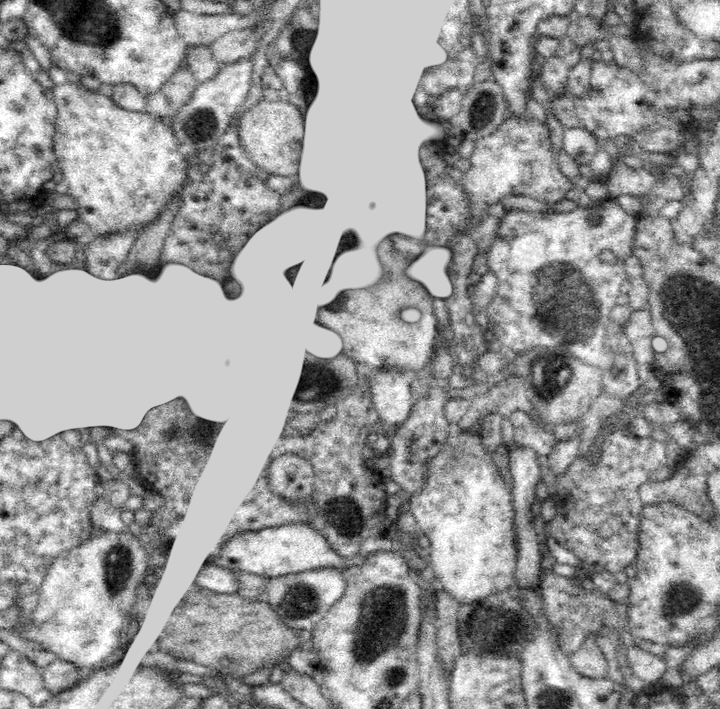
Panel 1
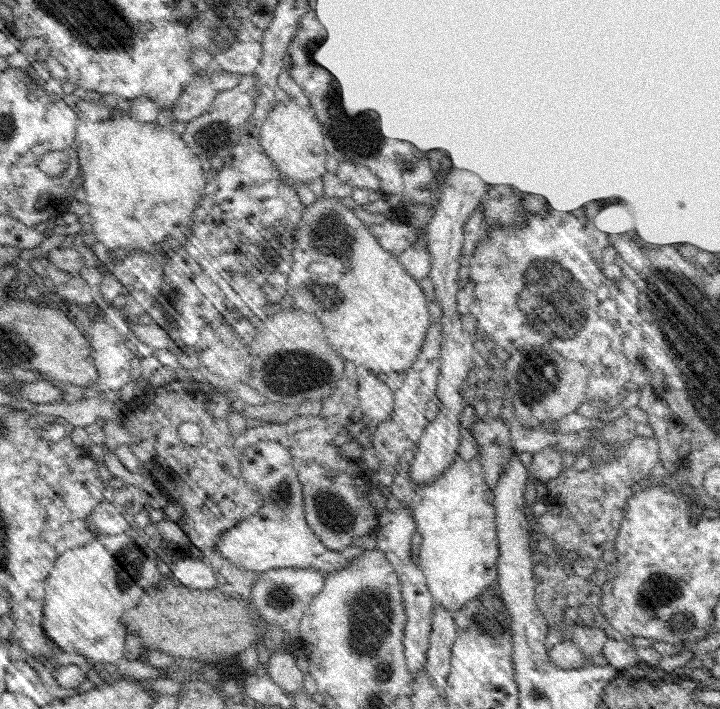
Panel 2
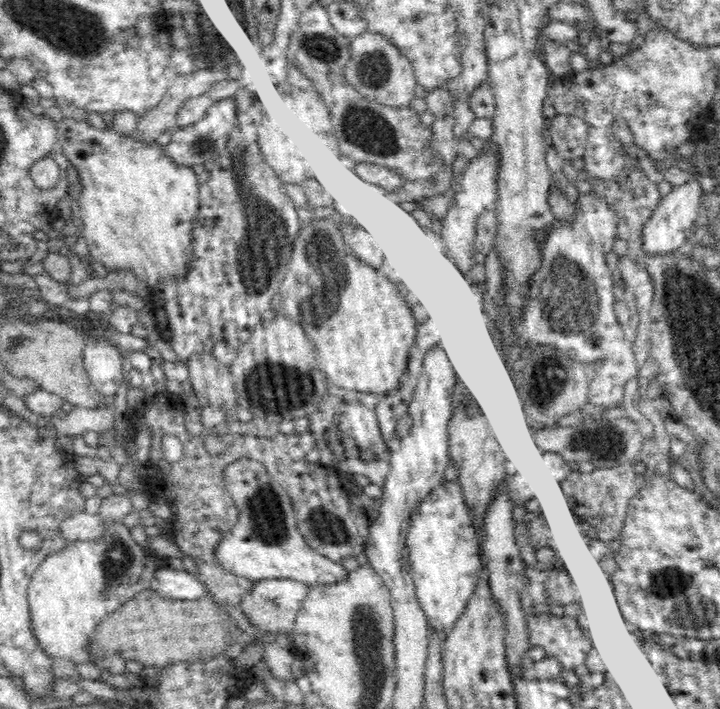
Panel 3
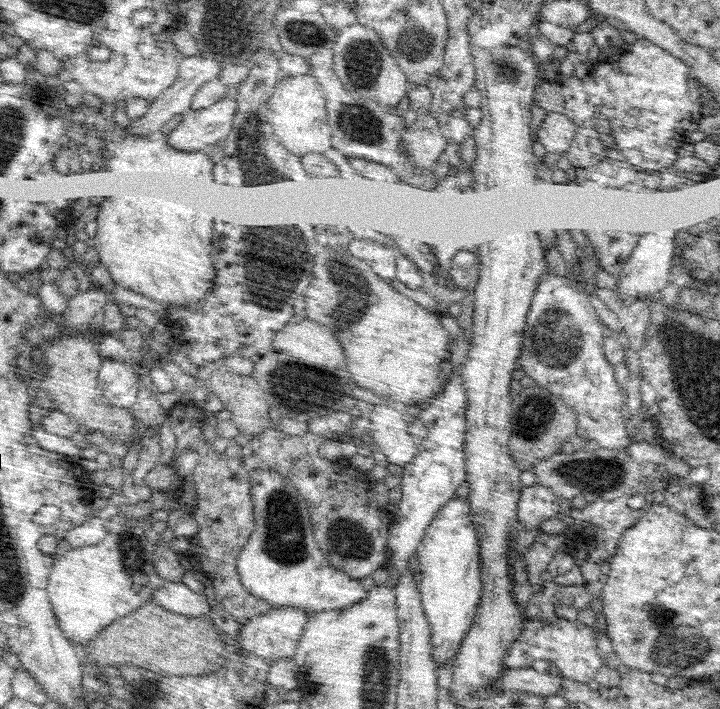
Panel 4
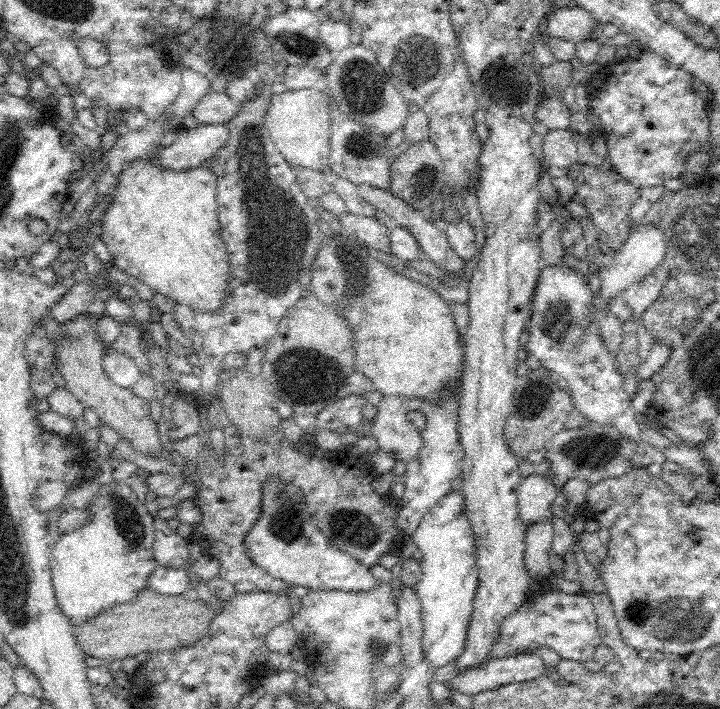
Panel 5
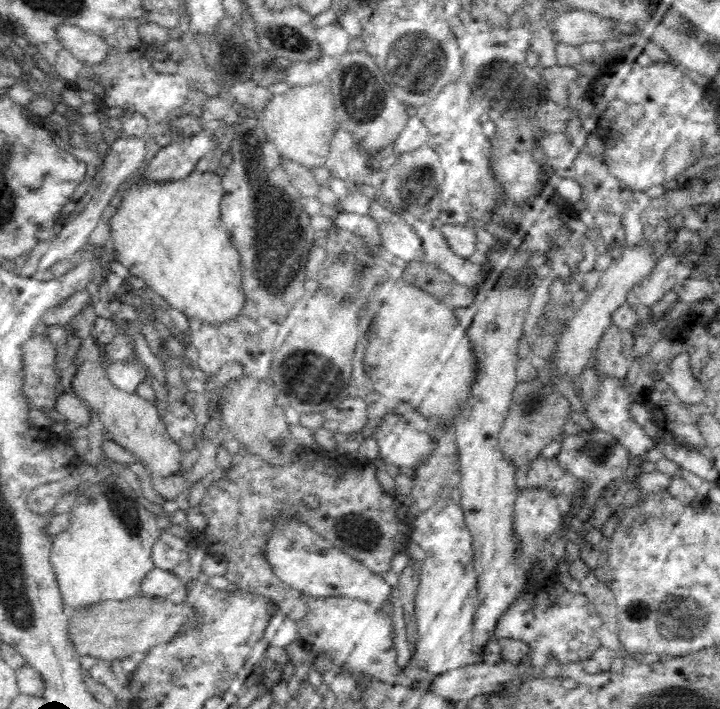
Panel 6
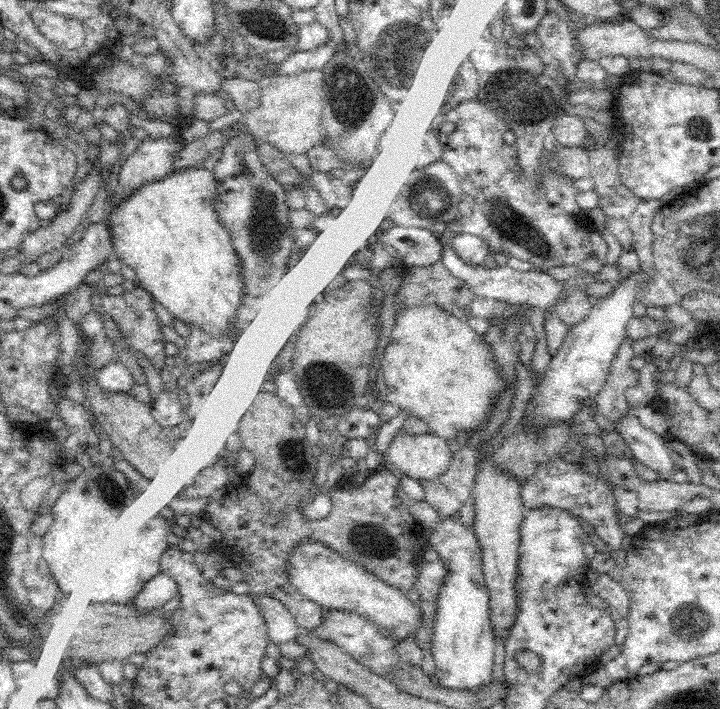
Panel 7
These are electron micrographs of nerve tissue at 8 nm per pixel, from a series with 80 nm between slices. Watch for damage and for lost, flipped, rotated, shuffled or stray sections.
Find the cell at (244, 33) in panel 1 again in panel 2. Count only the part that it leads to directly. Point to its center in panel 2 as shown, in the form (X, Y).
(242, 61)

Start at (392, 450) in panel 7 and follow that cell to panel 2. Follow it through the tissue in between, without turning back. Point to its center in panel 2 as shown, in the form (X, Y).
(377, 400)

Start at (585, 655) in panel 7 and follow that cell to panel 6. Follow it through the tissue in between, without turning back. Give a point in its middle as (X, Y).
(562, 627)

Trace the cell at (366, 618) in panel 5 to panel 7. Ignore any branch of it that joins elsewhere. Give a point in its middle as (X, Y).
(372, 649)

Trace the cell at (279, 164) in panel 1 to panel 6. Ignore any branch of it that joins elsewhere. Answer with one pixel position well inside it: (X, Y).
(300, 125)

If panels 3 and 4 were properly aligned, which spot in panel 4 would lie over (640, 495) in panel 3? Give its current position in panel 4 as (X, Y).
(635, 525)

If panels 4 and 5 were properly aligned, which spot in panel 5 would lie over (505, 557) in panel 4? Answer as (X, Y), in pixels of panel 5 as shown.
(505, 541)

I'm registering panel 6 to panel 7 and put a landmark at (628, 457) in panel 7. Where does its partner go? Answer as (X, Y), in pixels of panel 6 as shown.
(612, 447)

